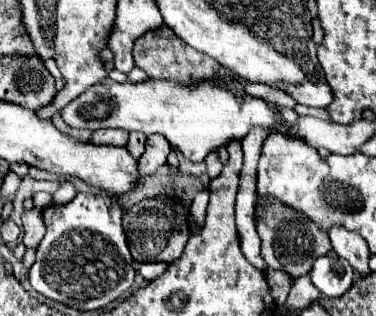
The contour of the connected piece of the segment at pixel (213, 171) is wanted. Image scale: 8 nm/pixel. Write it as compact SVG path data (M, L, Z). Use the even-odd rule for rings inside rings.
M209 153L209 155L205 157L205 165L207 165L207 175L209 175L211 179L215 179L215 177L221 173L221 161L219 161L217 153Z

